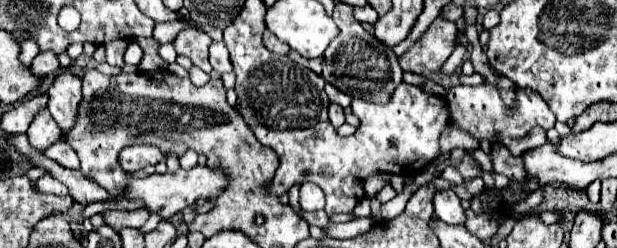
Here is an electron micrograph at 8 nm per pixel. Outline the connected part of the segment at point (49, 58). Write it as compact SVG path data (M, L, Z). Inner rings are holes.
M47 51L47 53L39 53L33 63L31 63L31 71L39 77L45 77L45 75L51 75L53 71L59 69L59 61L57 61L57 55Z

